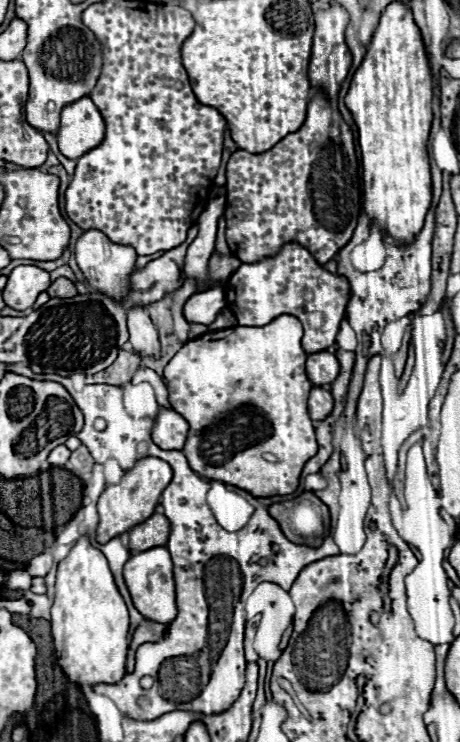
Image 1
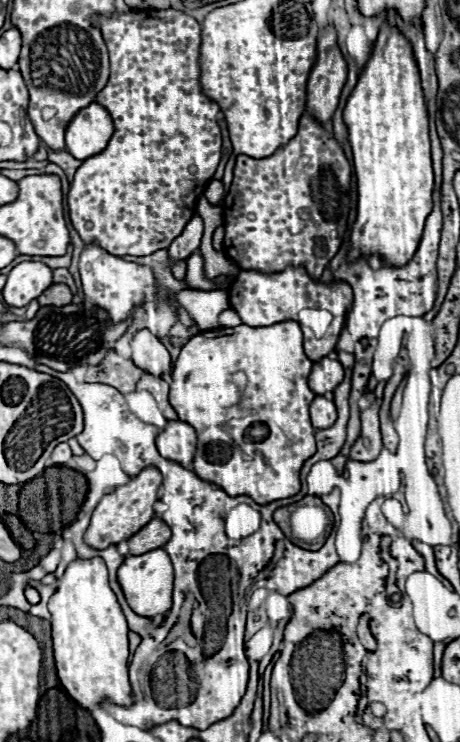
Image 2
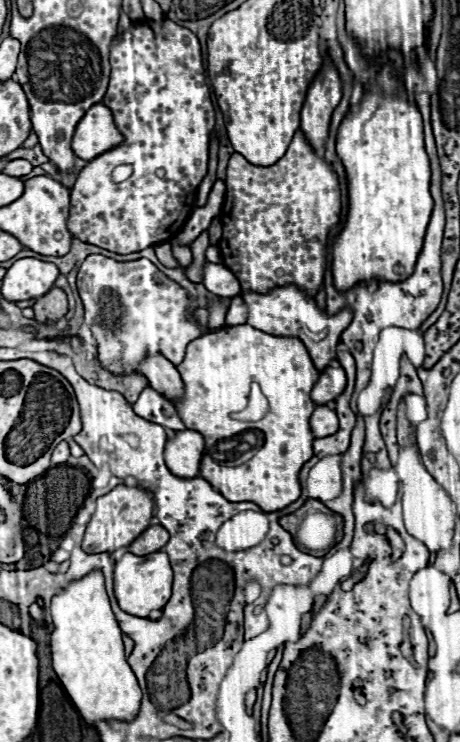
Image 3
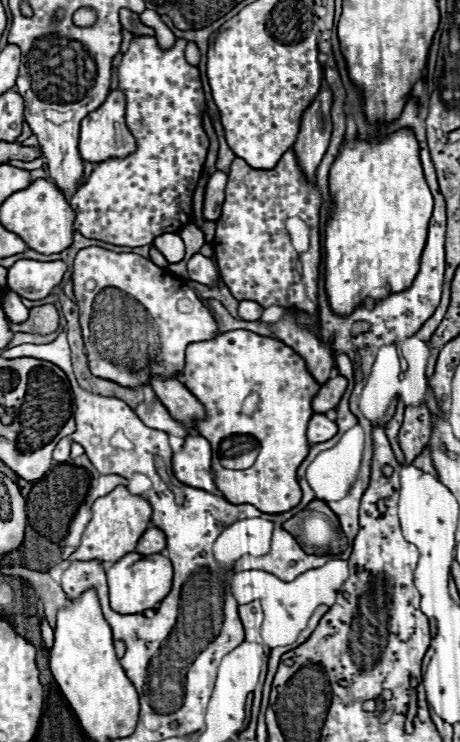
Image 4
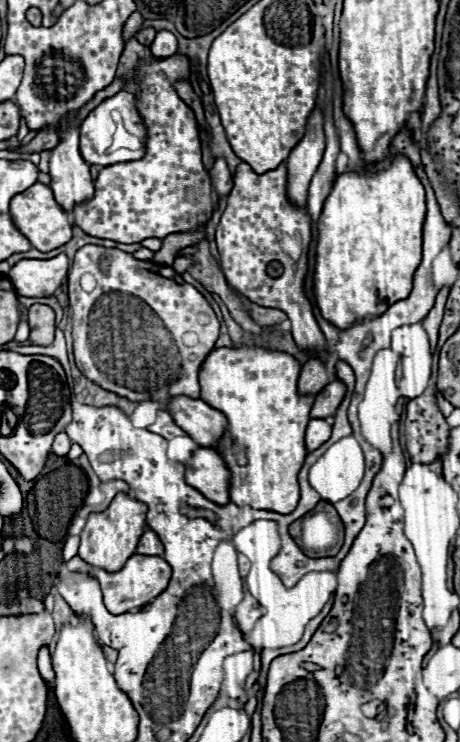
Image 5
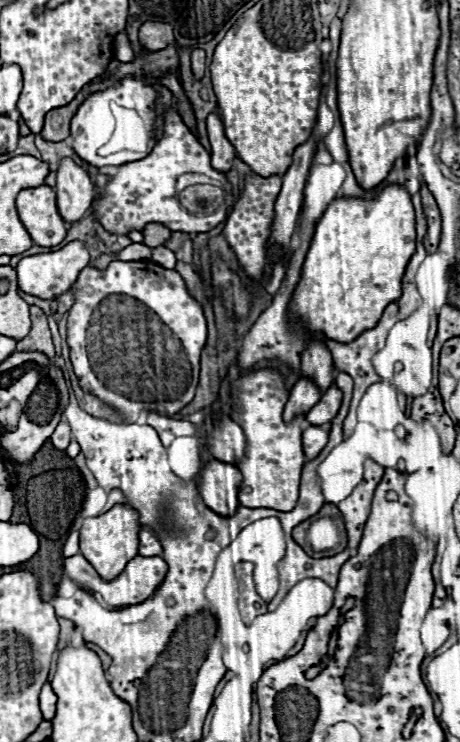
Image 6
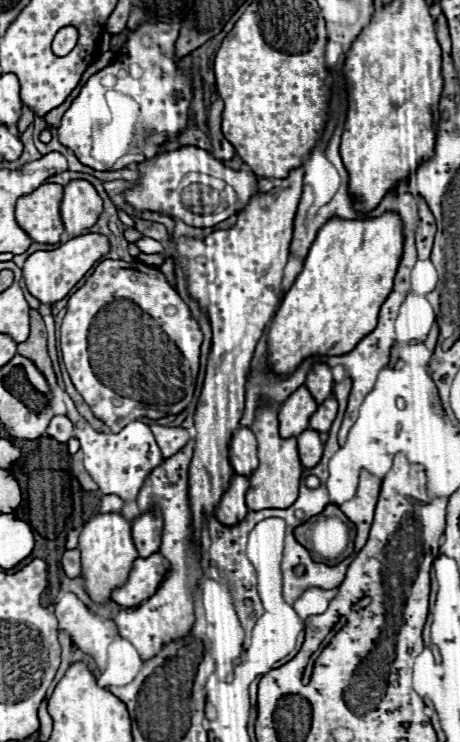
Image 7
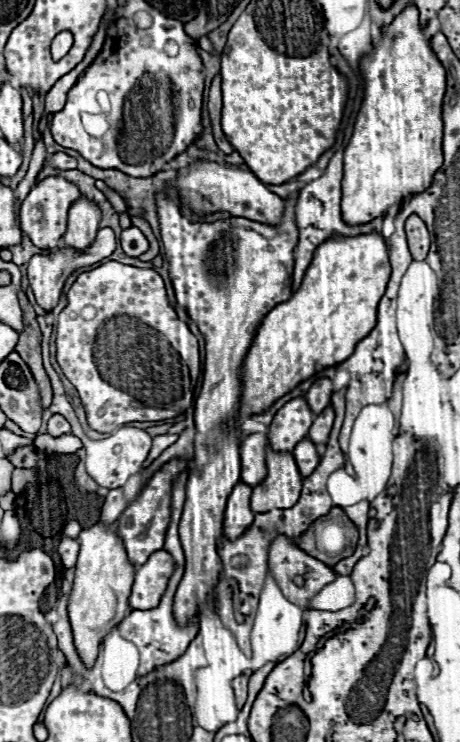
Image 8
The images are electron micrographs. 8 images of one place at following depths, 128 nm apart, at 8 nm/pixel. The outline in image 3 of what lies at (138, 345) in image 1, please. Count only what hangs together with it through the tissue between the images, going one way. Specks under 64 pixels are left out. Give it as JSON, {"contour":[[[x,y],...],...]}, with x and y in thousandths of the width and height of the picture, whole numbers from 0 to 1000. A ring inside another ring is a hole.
{"contour":[[[326,477],[313,482],[313,488],[304,488],[304,501],[322,509],[326,520],[352,528],[365,539],[383,542],[396,536],[396,509],[383,493],[374,493],[374,488],[352,477]]]}

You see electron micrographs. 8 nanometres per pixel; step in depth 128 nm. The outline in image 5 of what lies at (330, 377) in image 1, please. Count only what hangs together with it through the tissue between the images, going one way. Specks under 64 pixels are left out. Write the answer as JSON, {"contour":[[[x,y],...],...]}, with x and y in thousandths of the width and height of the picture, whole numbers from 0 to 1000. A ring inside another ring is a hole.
{"contour":[[[722,512],[704,526],[696,526],[696,531],[687,531],[687,542],[678,547],[674,563],[713,563],[730,555],[730,550],[739,547],[743,536],[748,536],[752,520],[739,512]]]}

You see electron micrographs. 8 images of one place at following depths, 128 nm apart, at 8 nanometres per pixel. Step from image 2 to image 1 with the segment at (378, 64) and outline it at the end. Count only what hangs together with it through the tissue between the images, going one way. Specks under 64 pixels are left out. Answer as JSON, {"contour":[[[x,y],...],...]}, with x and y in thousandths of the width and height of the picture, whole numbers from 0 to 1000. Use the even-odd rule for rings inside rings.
{"contour":[[[852,3],[835,11],[822,38],[813,40],[791,81],[774,94],[761,121],[748,132],[757,148],[778,170],[778,191],[787,202],[787,243],[791,243],[791,278],[796,288],[822,299],[822,305],[861,326],[891,326],[922,305],[922,291],[935,280],[939,243],[930,218],[930,181],[939,170],[939,127],[943,105],[935,78],[917,57],[913,38],[900,32],[887,3]]]}

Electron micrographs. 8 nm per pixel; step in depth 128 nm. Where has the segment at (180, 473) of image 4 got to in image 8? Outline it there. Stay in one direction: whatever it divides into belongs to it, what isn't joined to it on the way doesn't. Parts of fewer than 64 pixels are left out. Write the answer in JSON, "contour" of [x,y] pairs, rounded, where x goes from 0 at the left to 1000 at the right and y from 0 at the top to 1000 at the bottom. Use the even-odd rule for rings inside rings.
{"contour":[[[517,650],[504,666],[496,668],[496,679],[487,690],[487,722],[500,728],[530,720],[530,714],[539,714],[539,709],[552,701],[552,690],[543,687],[543,666],[548,666],[548,655]]]}

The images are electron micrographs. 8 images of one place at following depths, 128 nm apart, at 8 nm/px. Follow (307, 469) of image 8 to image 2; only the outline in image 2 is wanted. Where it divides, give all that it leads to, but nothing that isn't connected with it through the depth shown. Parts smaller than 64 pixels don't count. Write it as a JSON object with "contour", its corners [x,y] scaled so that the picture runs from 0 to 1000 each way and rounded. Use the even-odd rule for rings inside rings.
{"contour":[[[687,534],[674,544],[674,563],[678,563],[678,574],[687,580],[713,577],[730,569],[730,547],[717,536],[709,534]]]}

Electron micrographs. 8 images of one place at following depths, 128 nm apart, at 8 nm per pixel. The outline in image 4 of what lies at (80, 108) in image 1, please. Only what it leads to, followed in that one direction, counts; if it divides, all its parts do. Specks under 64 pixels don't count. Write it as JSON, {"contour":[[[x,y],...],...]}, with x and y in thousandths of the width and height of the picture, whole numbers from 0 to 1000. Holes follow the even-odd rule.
{"contour":[[[248,121],[235,127],[230,137],[196,151],[178,162],[170,202],[187,218],[226,218],[235,213],[270,213],[296,199],[291,183],[278,178],[270,164],[270,127]],[[252,170],[270,175],[261,181],[265,197],[252,197]]]}

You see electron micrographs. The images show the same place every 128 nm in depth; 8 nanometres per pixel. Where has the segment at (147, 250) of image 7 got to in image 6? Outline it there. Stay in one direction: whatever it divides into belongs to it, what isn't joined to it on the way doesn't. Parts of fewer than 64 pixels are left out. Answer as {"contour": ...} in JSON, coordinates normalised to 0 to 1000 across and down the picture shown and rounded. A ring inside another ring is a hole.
{"contour":[[[330,334],[330,350],[357,361],[378,361],[383,358],[383,345],[365,334]]]}

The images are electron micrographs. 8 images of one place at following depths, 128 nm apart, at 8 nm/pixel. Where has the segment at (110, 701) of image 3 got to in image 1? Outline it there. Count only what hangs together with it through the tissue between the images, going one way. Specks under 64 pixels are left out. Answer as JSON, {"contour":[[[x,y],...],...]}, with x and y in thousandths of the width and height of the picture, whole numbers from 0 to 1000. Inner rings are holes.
{"contour":[[[191,722],[170,725],[148,749],[126,757],[117,792],[122,803],[111,818],[111,853],[139,908],[170,925],[261,919],[274,906],[280,825],[265,801],[257,798],[230,749],[196,733]]]}

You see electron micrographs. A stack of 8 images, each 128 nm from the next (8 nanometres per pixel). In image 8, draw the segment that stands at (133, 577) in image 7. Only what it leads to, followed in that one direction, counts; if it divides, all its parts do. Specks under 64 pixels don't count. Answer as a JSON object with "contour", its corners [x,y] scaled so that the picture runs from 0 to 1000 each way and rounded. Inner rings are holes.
{"contour":[[[357,741],[335,744],[317,760],[296,765],[296,779],[278,814],[296,822],[322,822],[330,817],[343,817],[361,795],[365,779],[374,776],[374,768],[378,768],[374,749]]]}

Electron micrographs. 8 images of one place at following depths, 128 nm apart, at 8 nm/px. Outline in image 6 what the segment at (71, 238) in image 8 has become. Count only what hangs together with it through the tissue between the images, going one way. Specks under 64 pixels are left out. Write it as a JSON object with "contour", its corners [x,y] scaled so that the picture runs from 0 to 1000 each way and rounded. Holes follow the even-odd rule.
{"contour":[[[135,213],[122,229],[126,283],[143,299],[170,299],[204,270],[204,248],[191,232],[157,213]]]}

